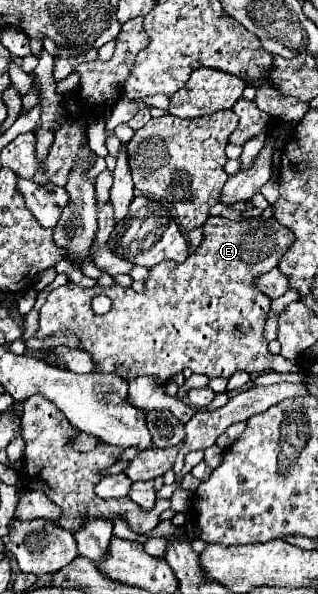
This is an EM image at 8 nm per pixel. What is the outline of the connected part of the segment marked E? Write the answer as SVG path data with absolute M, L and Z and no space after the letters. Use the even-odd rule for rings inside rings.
M220 215L208 217L208 219L206 219L206 225L204 225L204 241L202 241L200 249L198 249L196 253L192 253L184 263L162 261L160 265L156 265L156 267L150 271L150 279L146 281L146 289L144 289L142 293L136 293L134 289L126 289L126 287L120 287L120 285L112 285L112 287L100 287L100 285L96 285L96 287L92 287L92 289L86 289L86 287L80 287L80 285L76 285L76 283L72 283L72 281L68 281L66 285L54 289L54 291L48 295L46 303L42 305L42 313L38 313L36 339L46 339L46 337L54 335L56 331L70 331L70 333L74 333L74 335L80 339L80 347L78 347L78 349L86 351L86 353L92 357L92 361L96 363L96 373L112 373L112 375L118 375L118 377L122 377L122 379L126 379L126 381L132 381L132 379L136 379L136 377L140 377L140 375L154 375L154 377L158 379L156 385L166 385L174 373L180 373L180 371L186 369L186 367L190 367L194 373L204 373L204 375L208 375L208 377L226 377L226 379L228 379L232 373L236 373L238 369L240 369L240 371L246 371L246 373L268 373L268 371L296 373L296 371L300 371L300 365L298 365L296 361L288 361L288 359L282 357L282 355L272 355L272 353L268 351L268 341L262 339L262 335L264 335L264 323L266 323L266 317L268 317L270 309L268 309L268 299L266 299L266 295L262 295L262 291L258 291L258 289L254 287L254 279L258 279L258 275L262 275L262 273L274 269L274 267L280 263L280 257L282 257L282 255L288 251L288 247L292 245L292 241L294 241L294 233L292 233L290 229L282 227L276 219L264 221L264 219L250 219L250 217L246 217L246 219L240 219L240 221L232 221L232 219L226 219L226 217L220 217ZM96 295L106 295L106 297L112 299L112 309L110 309L106 315L96 315L96 313L90 309L90 301L92 301L92 297L96 297Z

